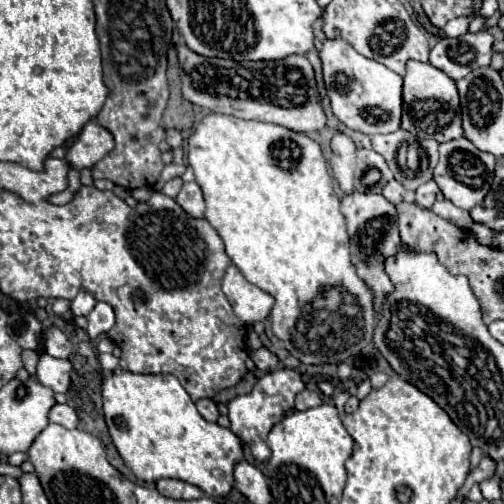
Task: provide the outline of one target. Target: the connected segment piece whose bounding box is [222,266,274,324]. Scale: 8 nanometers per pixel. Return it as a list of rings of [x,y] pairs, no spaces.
[[[230,266],[224,274],[222,290],[226,298],[230,300],[234,314],[244,324],[254,324],[258,320],[266,320],[270,316],[270,310],[274,306],[274,298],[260,290],[258,286],[250,284],[236,266]]]

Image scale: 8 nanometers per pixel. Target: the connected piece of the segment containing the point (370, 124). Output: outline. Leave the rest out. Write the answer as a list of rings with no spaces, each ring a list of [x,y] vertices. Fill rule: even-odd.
[[[326,40],[320,48],[324,66],[324,84],[332,100],[334,116],[352,130],[362,134],[390,134],[400,128],[402,118],[402,76],[388,70],[384,64],[356,54],[348,42]]]

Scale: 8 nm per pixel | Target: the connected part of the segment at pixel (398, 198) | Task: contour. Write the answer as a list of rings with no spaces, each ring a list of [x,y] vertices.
[[[392,180],[392,182],[388,182],[388,184],[384,186],[382,196],[384,196],[388,202],[392,202],[394,206],[398,206],[398,204],[402,202],[402,194],[404,194],[404,192],[406,192],[404,186],[400,186],[400,182]]]

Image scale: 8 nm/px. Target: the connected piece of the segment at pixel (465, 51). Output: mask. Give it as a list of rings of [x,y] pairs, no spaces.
[[[480,30],[480,32],[474,32],[474,34],[468,32],[468,34],[458,36],[458,38],[440,38],[436,42],[436,46],[430,50],[430,64],[434,68],[446,72],[452,80],[460,80],[468,72],[490,64],[490,58],[492,58],[492,42],[494,42],[494,38],[486,30]]]

